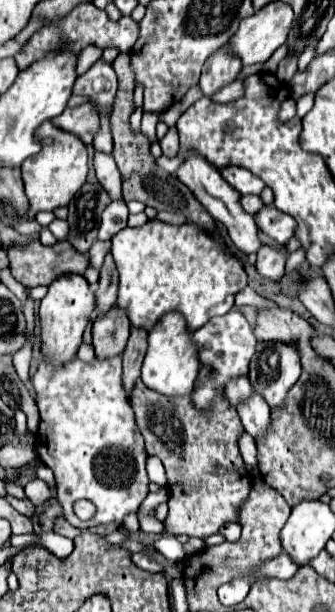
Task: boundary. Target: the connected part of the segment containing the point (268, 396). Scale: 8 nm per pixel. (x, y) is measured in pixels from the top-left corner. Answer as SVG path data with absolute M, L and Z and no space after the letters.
M258 343L256 355L250 361L250 385L262 395L270 409L282 409L286 395L300 377L300 359L292 345Z

